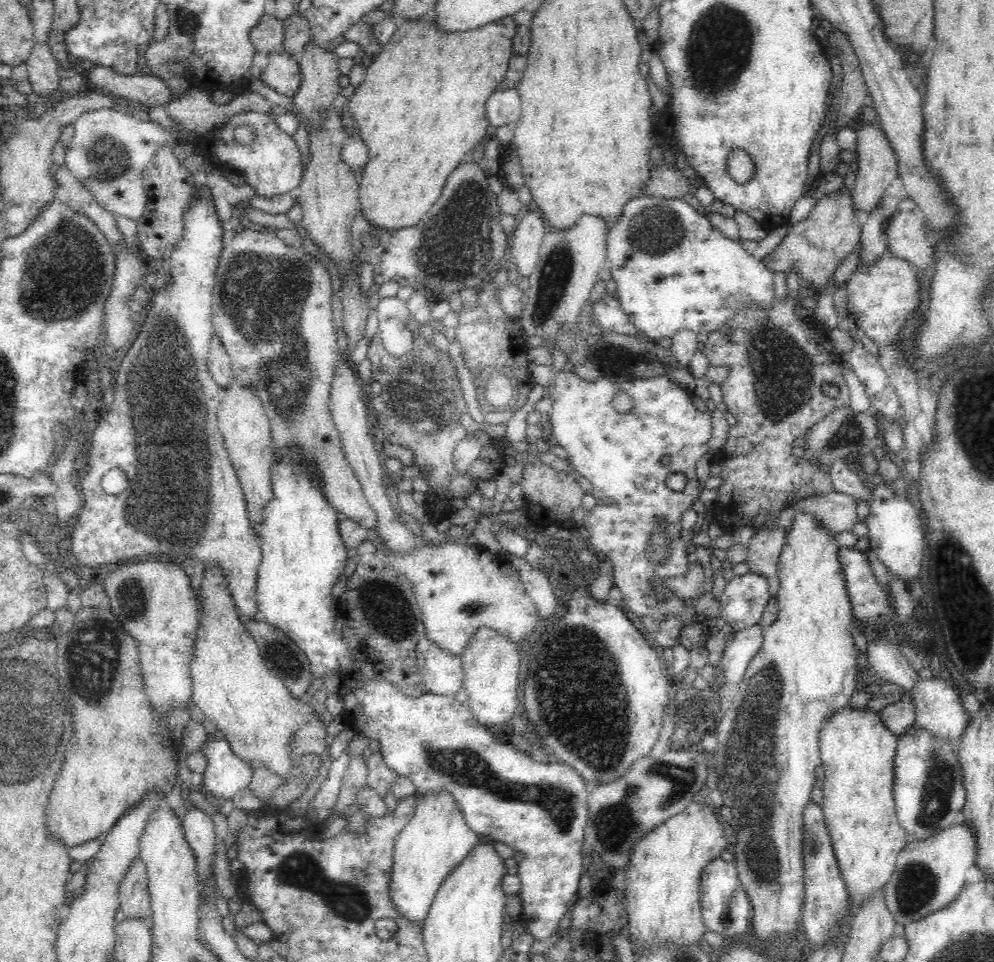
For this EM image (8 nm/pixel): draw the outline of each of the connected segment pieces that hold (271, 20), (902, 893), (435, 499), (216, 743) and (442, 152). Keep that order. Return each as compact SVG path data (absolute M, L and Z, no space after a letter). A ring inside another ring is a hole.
M262 17L257 26L254 26L249 33L249 40L254 46L255 54L258 55L269 56L274 52L274 46L283 44L284 38L283 22L276 17Z
M958 823L945 828L939 833L934 833L924 840L910 841L904 850L900 851L896 859L896 868L889 883L884 888L884 905L894 917L896 925L906 928L909 921L917 921L931 912L941 911L949 907L958 898L966 886L966 871L974 865L974 833L968 823Z
M410 316L408 322L409 330L413 333L414 342L413 349L402 355L396 357L382 345L382 339L377 333L372 340L370 348L367 350L367 358L371 360L372 372L371 380L377 381L381 384L381 397L385 402L385 410L383 413L377 415L377 424L380 428L379 436L381 439L388 441L392 445L397 445L410 449L414 455L414 465L421 470L418 478L424 479L430 487L430 492L426 492L429 496L428 500L428 513L432 519L431 527L434 523L438 522L442 518L446 518L447 515L455 507L452 506L452 502L455 500L466 500L472 493L477 492L478 483L486 481L498 476L504 466L506 466L506 460L504 459L504 453L500 448L500 444L495 438L487 436L485 432L481 432L478 429L475 433L466 431L466 428L460 423L460 414L466 411L466 403L464 403L464 395L462 395L462 387L458 383L456 378L456 368L452 359L446 354L442 353L436 348L434 343L424 343L424 337L418 333L419 324L414 320L414 317ZM466 437L476 437L481 442L482 452L479 454L478 462L474 463L468 476L459 476L458 472L454 469L453 453L456 450L456 446L460 444L462 439Z
M221 734L208 737L201 750L206 757L206 770L200 792L204 793L206 800L232 800L234 795L248 787L253 765L234 755L230 743Z
M506 18L502 20L496 20L493 23L485 24L485 27L482 28L476 28L476 30L470 30L468 32L452 32L452 34L443 34L443 32L439 32L437 30L437 26L434 25L434 21L432 20L422 20L422 22L418 22L417 19L414 19L413 21L404 21L400 22L398 25L398 30L394 32L394 36L390 38L390 41L388 44L386 44L385 48L383 48L382 52L376 56L374 61L371 62L370 65L366 67L365 71L365 78L364 81L356 88L353 94L349 96L349 102L348 105L348 119L346 120L348 126L349 126L349 132L353 133L356 132L356 136L360 137L362 141L364 141L364 145L368 147L368 162L362 166L361 170L361 180L358 182L359 186L359 203L360 203L360 214L364 215L364 219L370 223L370 227L374 227L374 229L382 229L386 231L397 231L403 228L408 227L415 227L416 224L419 224L420 221L423 220L424 216L426 216L427 212L436 204L436 201L440 198L440 195L442 194L446 179L449 178L450 174L452 174L452 171L460 164L462 163L465 158L465 155L473 149L477 149L479 142L482 139L486 139L490 136L491 128L489 126L489 121L487 120L486 114L485 114L485 103L487 98L496 90L499 88L500 82L504 80L504 77L506 76L506 72L508 70L508 64L510 60L510 56L514 54L513 50L513 43L512 39L514 38L517 24L514 22L513 18Z

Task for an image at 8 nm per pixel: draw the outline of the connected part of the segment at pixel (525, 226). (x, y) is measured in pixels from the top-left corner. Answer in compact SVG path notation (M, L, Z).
M529 211L515 225L509 236L509 254L507 260L518 268L520 278L529 278L537 265L539 250L544 235L548 231L544 217L540 212Z

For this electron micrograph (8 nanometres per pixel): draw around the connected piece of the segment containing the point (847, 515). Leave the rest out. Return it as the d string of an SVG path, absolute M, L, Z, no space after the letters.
M838 493L818 496L810 494L790 504L790 508L786 508L778 518L778 523L785 534L788 534L792 524L796 522L796 516L807 514L814 516L823 530L832 534L851 531L858 521L854 500L853 497Z

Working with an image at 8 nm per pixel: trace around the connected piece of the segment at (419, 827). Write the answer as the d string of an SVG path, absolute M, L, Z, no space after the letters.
M450 793L416 794L414 797L417 805L413 817L395 838L388 891L392 905L422 933L438 889L447 876L473 851L478 844L478 837L466 825L462 811Z

